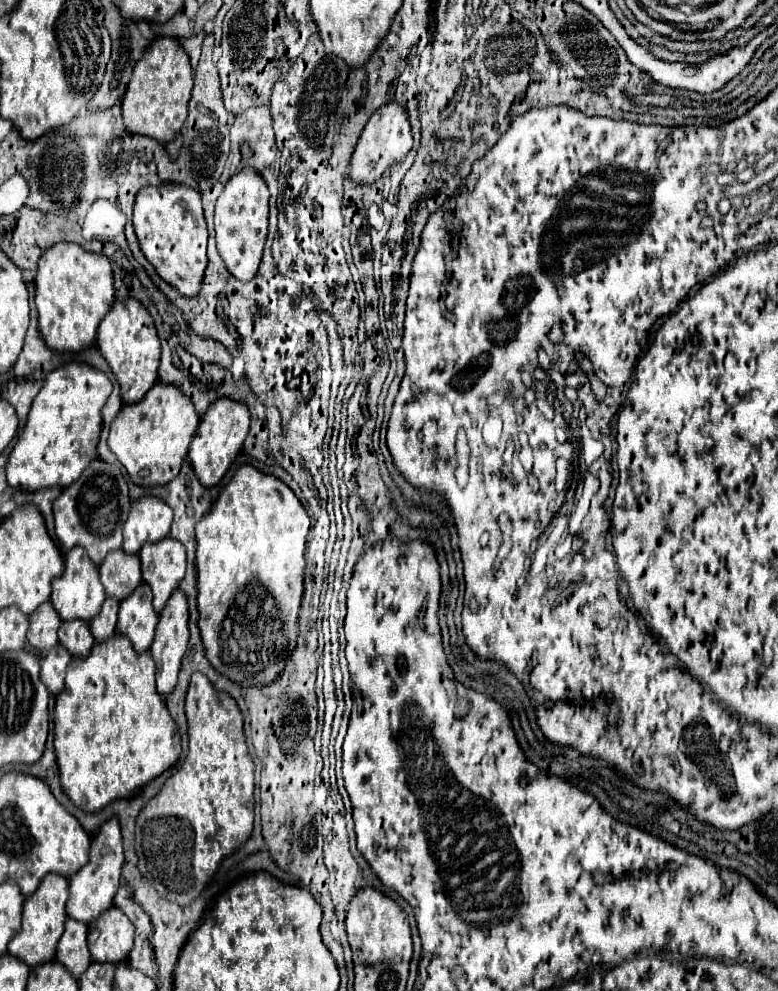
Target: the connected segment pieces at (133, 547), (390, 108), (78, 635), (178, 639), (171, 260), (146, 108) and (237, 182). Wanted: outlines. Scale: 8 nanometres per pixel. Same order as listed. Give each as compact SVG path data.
M140 497L132 501L128 521L124 525L126 553L138 553L148 541L160 541L168 537L172 525L172 509L158 497Z
M390 101L388 105L380 107L366 123L360 139L358 139L358 145L356 145L356 151L350 159L350 165L348 165L348 175L356 181L356 183L372 183L376 179L380 179L384 173L390 171L390 167L406 157L406 153L412 149L412 127L410 127L410 119L408 119L408 111L402 103L396 103L396 101Z
M84 621L62 623L62 627L60 627L58 633L60 633L60 643L64 647L68 647L68 651L70 651L72 657L88 655L88 651L92 651L92 647L96 643L92 639L92 633L90 633L88 623L84 623Z
M176 589L172 593L172 597L168 599L164 611L160 613L160 621L158 621L158 627L156 627L156 637L154 637L154 643L150 647L150 655L156 663L156 687L158 687L158 693L160 695L170 695L178 683L178 671L180 671L180 665L182 665L182 657L186 653L186 647L188 647L188 641L190 641L190 629L188 629L188 603L186 603L186 595Z
M156 185L156 187L144 187L136 195L134 203L134 231L140 243L140 249L144 257L152 263L156 273L172 287L178 289L180 295L192 297L198 295L200 285L204 281L204 269L208 265L206 257L206 241L208 241L208 231L206 231L206 221L202 215L202 205L200 205L200 193L192 191L192 187L184 185Z
M158 37L136 63L132 79L128 83L126 95L122 99L122 115L128 133L146 135L158 143L170 143L180 133L186 115L188 101L192 91L192 67L188 53L178 39Z
M246 167L230 177L216 201L214 223L218 253L224 259L226 269L240 281L250 281L262 261L262 251L268 235L268 199L270 193L262 175L256 169Z

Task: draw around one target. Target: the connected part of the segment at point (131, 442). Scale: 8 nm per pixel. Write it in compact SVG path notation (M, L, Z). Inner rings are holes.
M156 383L140 403L124 405L110 427L108 445L118 461L126 467L132 483L140 487L154 487L170 483L178 473L188 453L188 445L196 433L200 419L192 401L174 385Z

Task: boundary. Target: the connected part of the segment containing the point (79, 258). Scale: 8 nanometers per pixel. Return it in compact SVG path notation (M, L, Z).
M60 241L38 263L36 273L36 307L38 327L44 343L52 351L82 351L96 341L98 323L114 303L114 277L112 265L104 255L90 253L76 243Z

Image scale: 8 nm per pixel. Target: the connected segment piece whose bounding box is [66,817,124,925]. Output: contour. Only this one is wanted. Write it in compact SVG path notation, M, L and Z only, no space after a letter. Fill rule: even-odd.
M114 817L114 819L106 821L100 827L100 831L94 835L92 847L90 847L90 861L68 881L68 885L70 885L70 895L66 901L68 917L88 925L88 923L92 923L92 919L96 919L96 915L100 915L102 911L112 907L112 899L114 899L114 895L118 891L118 883L120 883L122 863L124 863L124 849L122 849L120 823Z

